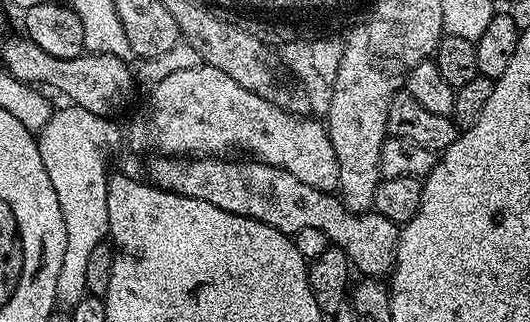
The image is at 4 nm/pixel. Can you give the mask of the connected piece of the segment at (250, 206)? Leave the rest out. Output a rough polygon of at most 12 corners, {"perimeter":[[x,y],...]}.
{"perimeter":[[155,156],[150,185],[283,234],[321,228],[360,275],[400,227],[251,156]]}

